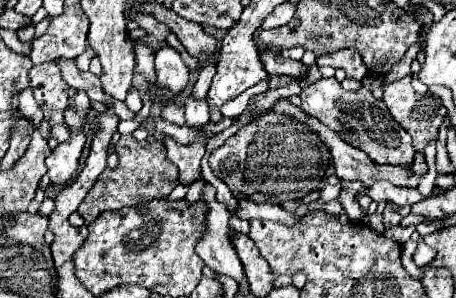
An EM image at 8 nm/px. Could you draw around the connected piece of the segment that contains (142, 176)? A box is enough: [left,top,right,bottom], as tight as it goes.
[77,136,177,224]

